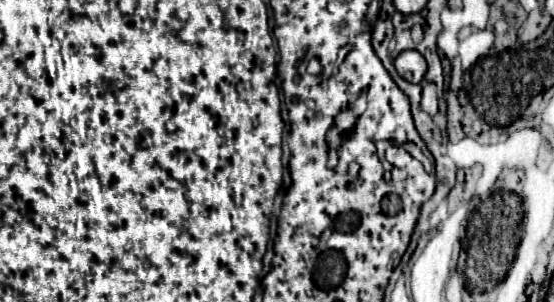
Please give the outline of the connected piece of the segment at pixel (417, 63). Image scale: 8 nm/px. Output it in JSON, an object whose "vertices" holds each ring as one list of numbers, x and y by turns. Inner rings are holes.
{"vertices":[[409,49,395,57,395,69,405,81,419,83,427,71,427,61,425,57,421,57,421,53,417,53,415,49]]}

